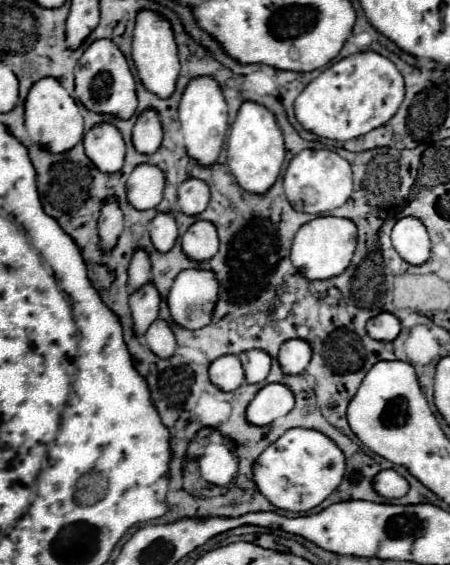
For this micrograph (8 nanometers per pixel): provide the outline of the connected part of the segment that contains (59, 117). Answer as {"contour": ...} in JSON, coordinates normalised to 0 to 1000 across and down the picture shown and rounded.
{"contour":[[[96,138],[73,149],[56,177],[56,227],[64,244],[87,258],[100,258],[113,273],[136,273],[158,265],[184,244],[184,209],[167,177],[122,138]]]}

